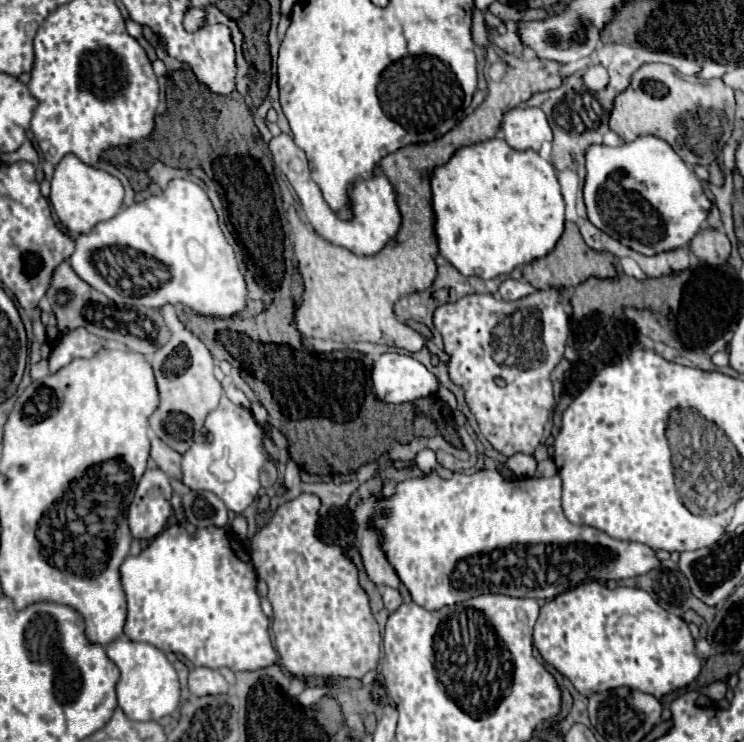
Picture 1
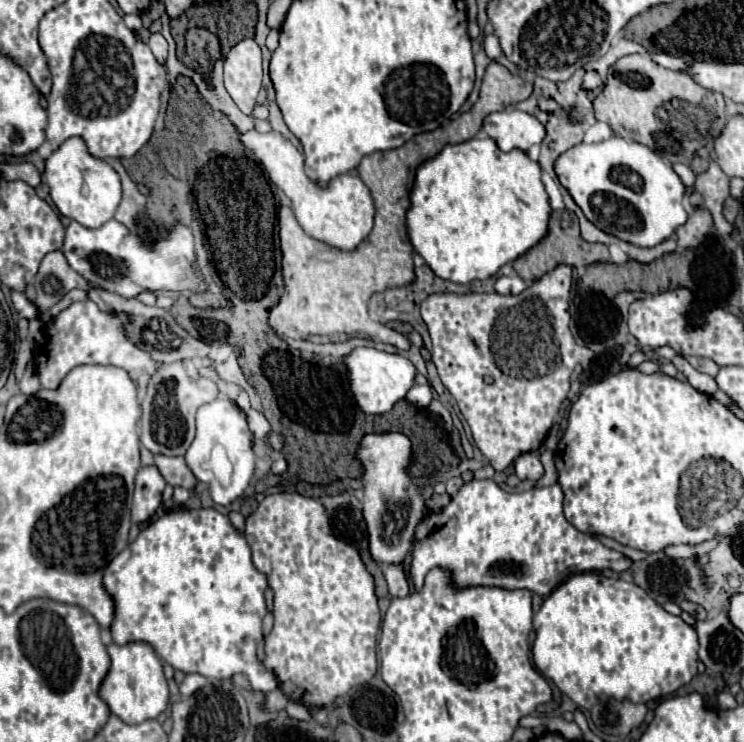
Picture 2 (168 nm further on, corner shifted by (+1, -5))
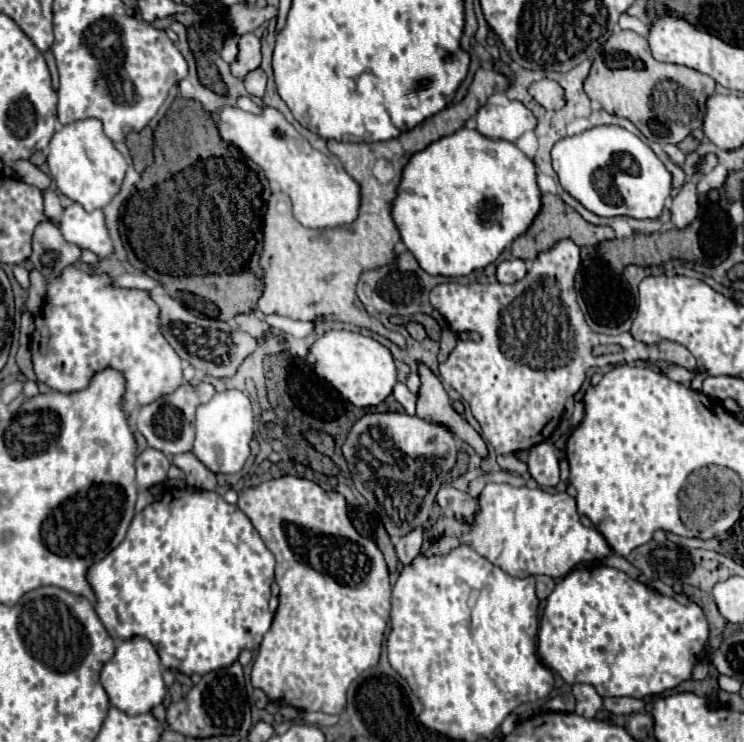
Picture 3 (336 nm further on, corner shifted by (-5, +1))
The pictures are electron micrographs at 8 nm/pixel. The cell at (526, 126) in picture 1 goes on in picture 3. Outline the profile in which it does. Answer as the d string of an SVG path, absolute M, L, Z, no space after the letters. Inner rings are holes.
M510 101L506 107L480 107L476 113L476 123L476 129L488 139L516 141L524 131L536 127L536 117L520 101Z

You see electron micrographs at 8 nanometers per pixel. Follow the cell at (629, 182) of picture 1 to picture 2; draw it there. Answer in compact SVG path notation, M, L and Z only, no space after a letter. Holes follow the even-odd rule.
M614 135L602 143L574 145L558 157L556 175L590 223L636 247L656 247L688 221L688 213L682 207L686 185L670 163L638 141Z

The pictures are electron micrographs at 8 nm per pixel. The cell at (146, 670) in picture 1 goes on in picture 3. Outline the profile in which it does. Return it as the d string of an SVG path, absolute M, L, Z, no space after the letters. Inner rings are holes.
M134 637L118 643L114 657L100 671L100 683L108 693L110 703L128 715L148 713L152 707L160 705L166 695L160 657L152 647L152 643L148 643L148 639L142 637Z

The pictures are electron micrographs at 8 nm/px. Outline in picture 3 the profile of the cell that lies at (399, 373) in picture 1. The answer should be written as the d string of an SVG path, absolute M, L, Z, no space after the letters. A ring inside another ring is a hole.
M332 329L316 337L306 355L306 365L356 407L370 407L382 403L396 385L396 367L392 353L372 337L352 331Z

